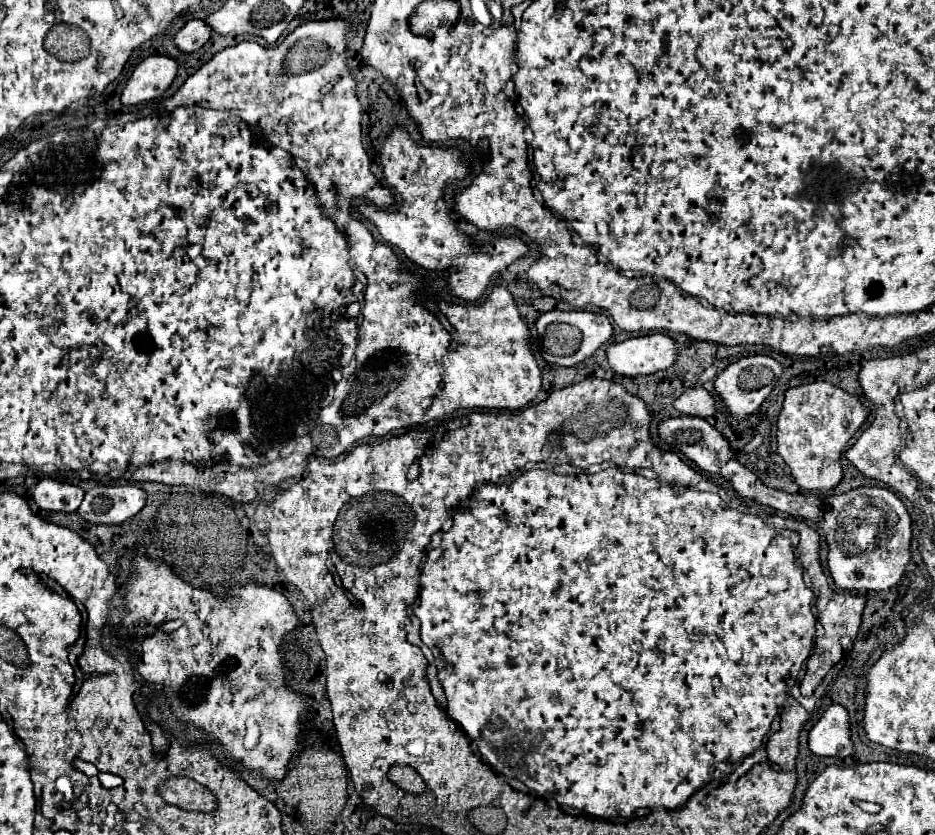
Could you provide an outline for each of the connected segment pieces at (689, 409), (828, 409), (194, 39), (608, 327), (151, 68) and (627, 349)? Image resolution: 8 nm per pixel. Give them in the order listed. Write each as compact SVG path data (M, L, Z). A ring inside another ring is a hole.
M690 388L674 400L674 408L686 416L708 418L714 412L714 398L704 388Z
M812 382L802 384L796 388L786 390L786 400L782 406L782 412L778 416L778 454L786 460L794 480L804 490L832 490L842 480L842 464L840 456L848 444L848 440L856 434L856 430L864 424L868 418L868 408L862 406L862 402L848 394L842 388L832 386L830 382Z
M190 20L184 24L184 28L178 30L178 34L174 36L174 44L180 52L190 54L200 50L210 38L210 28L202 22L202 20Z
M584 310L546 312L536 320L536 330L538 330L540 348L542 348L540 356L548 364L558 364L558 366L574 366L574 364L582 362L584 358L592 356L604 342L608 342L612 338L612 324L610 324L608 316L584 312Z
M162 54L144 58L132 72L130 80L122 90L124 106L138 106L142 102L156 102L172 84L178 64Z
M650 334L612 342L606 350L610 370L616 376L644 376L672 366L676 344L670 336Z

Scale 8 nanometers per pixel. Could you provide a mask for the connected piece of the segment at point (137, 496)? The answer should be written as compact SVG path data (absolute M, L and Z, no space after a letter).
M134 484L94 486L86 492L78 514L92 524L114 526L136 516L146 504L146 492Z

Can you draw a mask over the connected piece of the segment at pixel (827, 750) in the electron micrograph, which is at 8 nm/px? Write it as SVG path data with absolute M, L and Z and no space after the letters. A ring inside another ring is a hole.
M832 704L808 732L808 748L816 756L850 756L850 722L844 706Z

